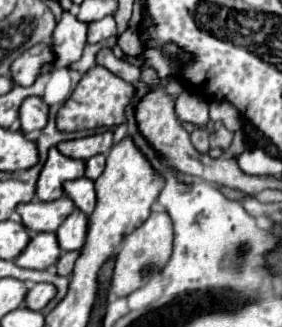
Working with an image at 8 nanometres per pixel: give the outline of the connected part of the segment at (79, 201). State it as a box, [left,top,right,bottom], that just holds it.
[64,177,96,213]

